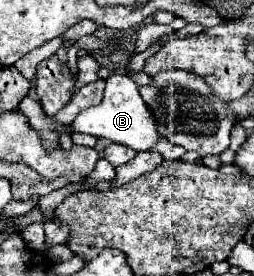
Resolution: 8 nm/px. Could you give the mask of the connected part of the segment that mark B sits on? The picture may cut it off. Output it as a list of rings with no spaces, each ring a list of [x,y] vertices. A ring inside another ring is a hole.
[[[112,74],[106,80],[104,100],[98,106],[90,106],[90,108],[82,110],[72,122],[72,132],[90,134],[96,138],[106,138],[110,142],[130,146],[138,152],[150,150],[160,138],[160,134],[156,130],[156,122],[154,122],[148,106],[142,102],[142,96],[138,92],[138,84],[134,84],[126,74]]]

